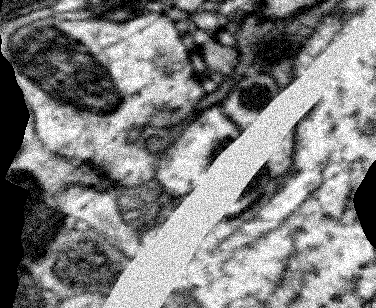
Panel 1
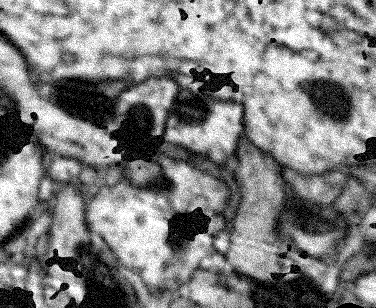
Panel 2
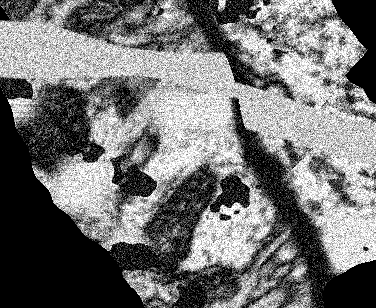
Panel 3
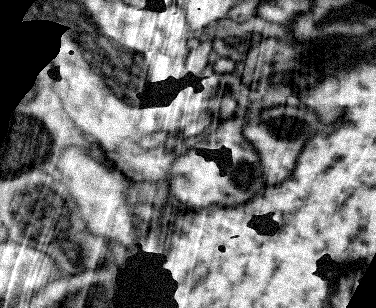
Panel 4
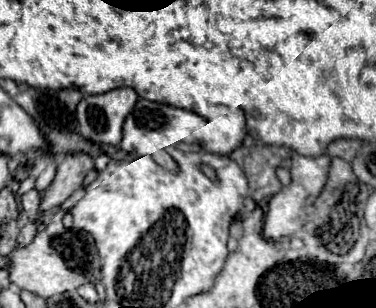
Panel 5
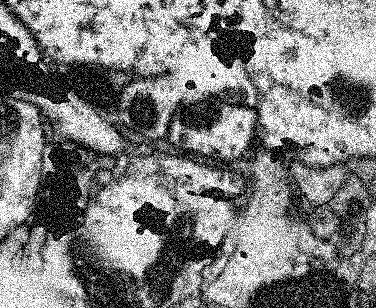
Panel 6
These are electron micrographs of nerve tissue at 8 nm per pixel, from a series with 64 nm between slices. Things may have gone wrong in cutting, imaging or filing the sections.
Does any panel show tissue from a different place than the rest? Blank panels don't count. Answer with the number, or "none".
none

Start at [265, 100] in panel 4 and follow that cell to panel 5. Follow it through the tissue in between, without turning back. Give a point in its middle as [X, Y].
[71, 173]

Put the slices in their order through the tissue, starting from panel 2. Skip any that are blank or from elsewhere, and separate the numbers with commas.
2, 6, 3, 5, 1, 4

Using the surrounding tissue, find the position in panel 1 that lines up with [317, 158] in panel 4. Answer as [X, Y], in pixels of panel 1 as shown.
[312, 140]

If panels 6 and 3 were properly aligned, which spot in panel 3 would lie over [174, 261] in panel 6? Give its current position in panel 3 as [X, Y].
[172, 215]

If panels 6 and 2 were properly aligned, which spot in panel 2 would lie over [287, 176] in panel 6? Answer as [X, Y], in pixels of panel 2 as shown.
[281, 186]

